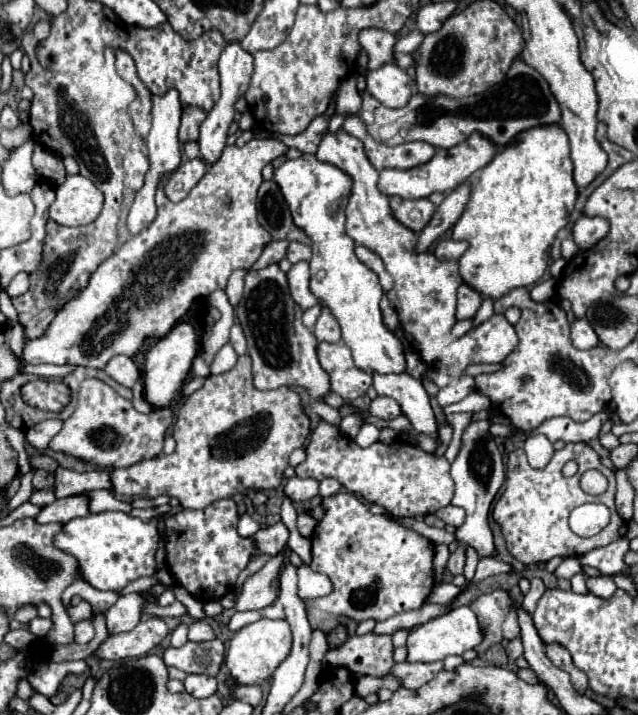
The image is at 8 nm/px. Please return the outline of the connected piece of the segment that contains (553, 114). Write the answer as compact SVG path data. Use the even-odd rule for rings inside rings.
M517 58L511 64L503 82L489 88L485 94L475 94L465 98L449 98L443 94L437 96L415 94L403 108L395 108L395 110L385 108L381 106L381 102L377 102L377 98L365 92L363 72L357 78L357 90L363 94L363 106L359 110L359 118L365 122L367 132L378 142L390 146L395 144L395 139L398 137L400 144L423 140L435 148L451 148L465 142L465 138L469 138L473 132L483 134L497 146L509 146L509 144L517 144L519 134L529 128L561 122L561 108L557 106L557 100L549 90L549 84L537 70L533 70L521 58Z

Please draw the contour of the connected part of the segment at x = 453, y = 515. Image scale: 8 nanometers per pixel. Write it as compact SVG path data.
M445 506L441 510L435 512L437 518L441 518L445 524L453 524L453 526L461 526L465 522L465 510L457 508L457 506Z

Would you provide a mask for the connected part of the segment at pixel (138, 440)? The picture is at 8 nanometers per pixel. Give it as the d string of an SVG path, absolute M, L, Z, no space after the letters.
M91 378L81 384L77 410L63 422L61 432L49 442L49 448L105 468L125 468L161 454L163 436L171 420L173 412L169 408L155 408L149 414L141 414L111 386Z

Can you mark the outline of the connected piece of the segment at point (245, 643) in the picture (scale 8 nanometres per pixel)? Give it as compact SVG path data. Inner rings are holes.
M259 618L257 622L247 624L239 632L233 634L233 638L229 640L227 654L225 654L225 664L231 672L231 676L239 684L259 684L275 672L275 668L287 658L289 650L291 650L289 624L281 622L281 620Z

